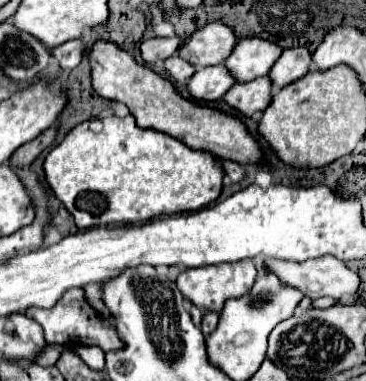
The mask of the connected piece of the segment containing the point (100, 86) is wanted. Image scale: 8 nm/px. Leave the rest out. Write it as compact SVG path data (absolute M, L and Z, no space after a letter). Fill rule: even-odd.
M103 39L95 41L89 53L89 67L91 67L91 85L97 91L97 95L125 103L139 127L157 129L161 133L167 133L183 141L191 149L209 151L217 157L237 161L241 165L261 161L263 153L257 141L247 133L247 127L237 117L231 117L227 113L209 107L201 107L191 99L183 99L175 91L171 81L159 77L143 63L137 63L127 51L119 49L117 43Z

